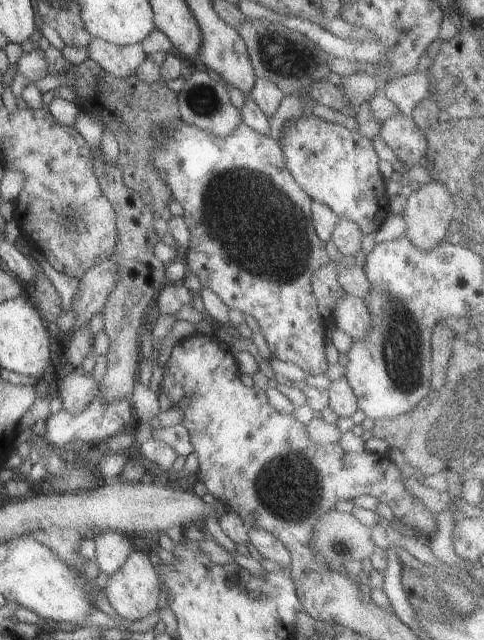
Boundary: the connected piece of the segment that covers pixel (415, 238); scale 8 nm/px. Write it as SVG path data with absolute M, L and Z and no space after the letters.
M431 180L419 185L417 190L412 189L405 199L406 205L401 213L405 222L404 236L413 247L420 249L422 252L434 248L448 234L446 228L448 228L450 220L453 219L455 207L453 195L441 182Z

